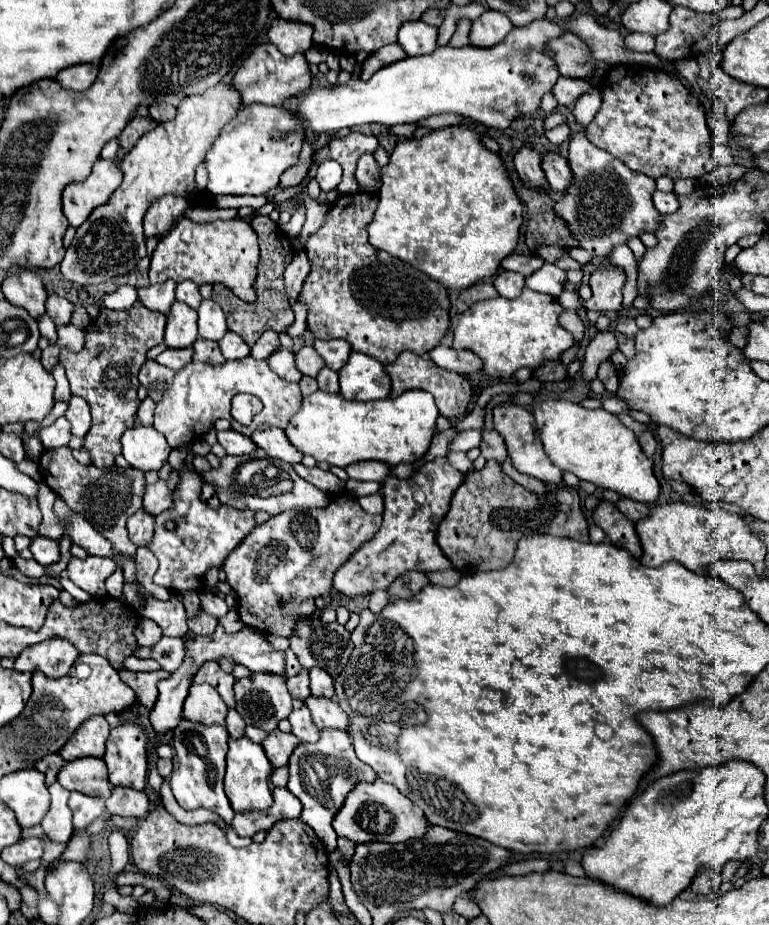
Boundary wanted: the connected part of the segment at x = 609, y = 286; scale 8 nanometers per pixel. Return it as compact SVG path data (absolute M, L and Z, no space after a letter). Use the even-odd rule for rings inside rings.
M614 264L598 266L590 276L592 298L586 300L584 306L596 312L608 312L608 310L618 312L622 306L624 284L626 284L626 272L620 266Z

